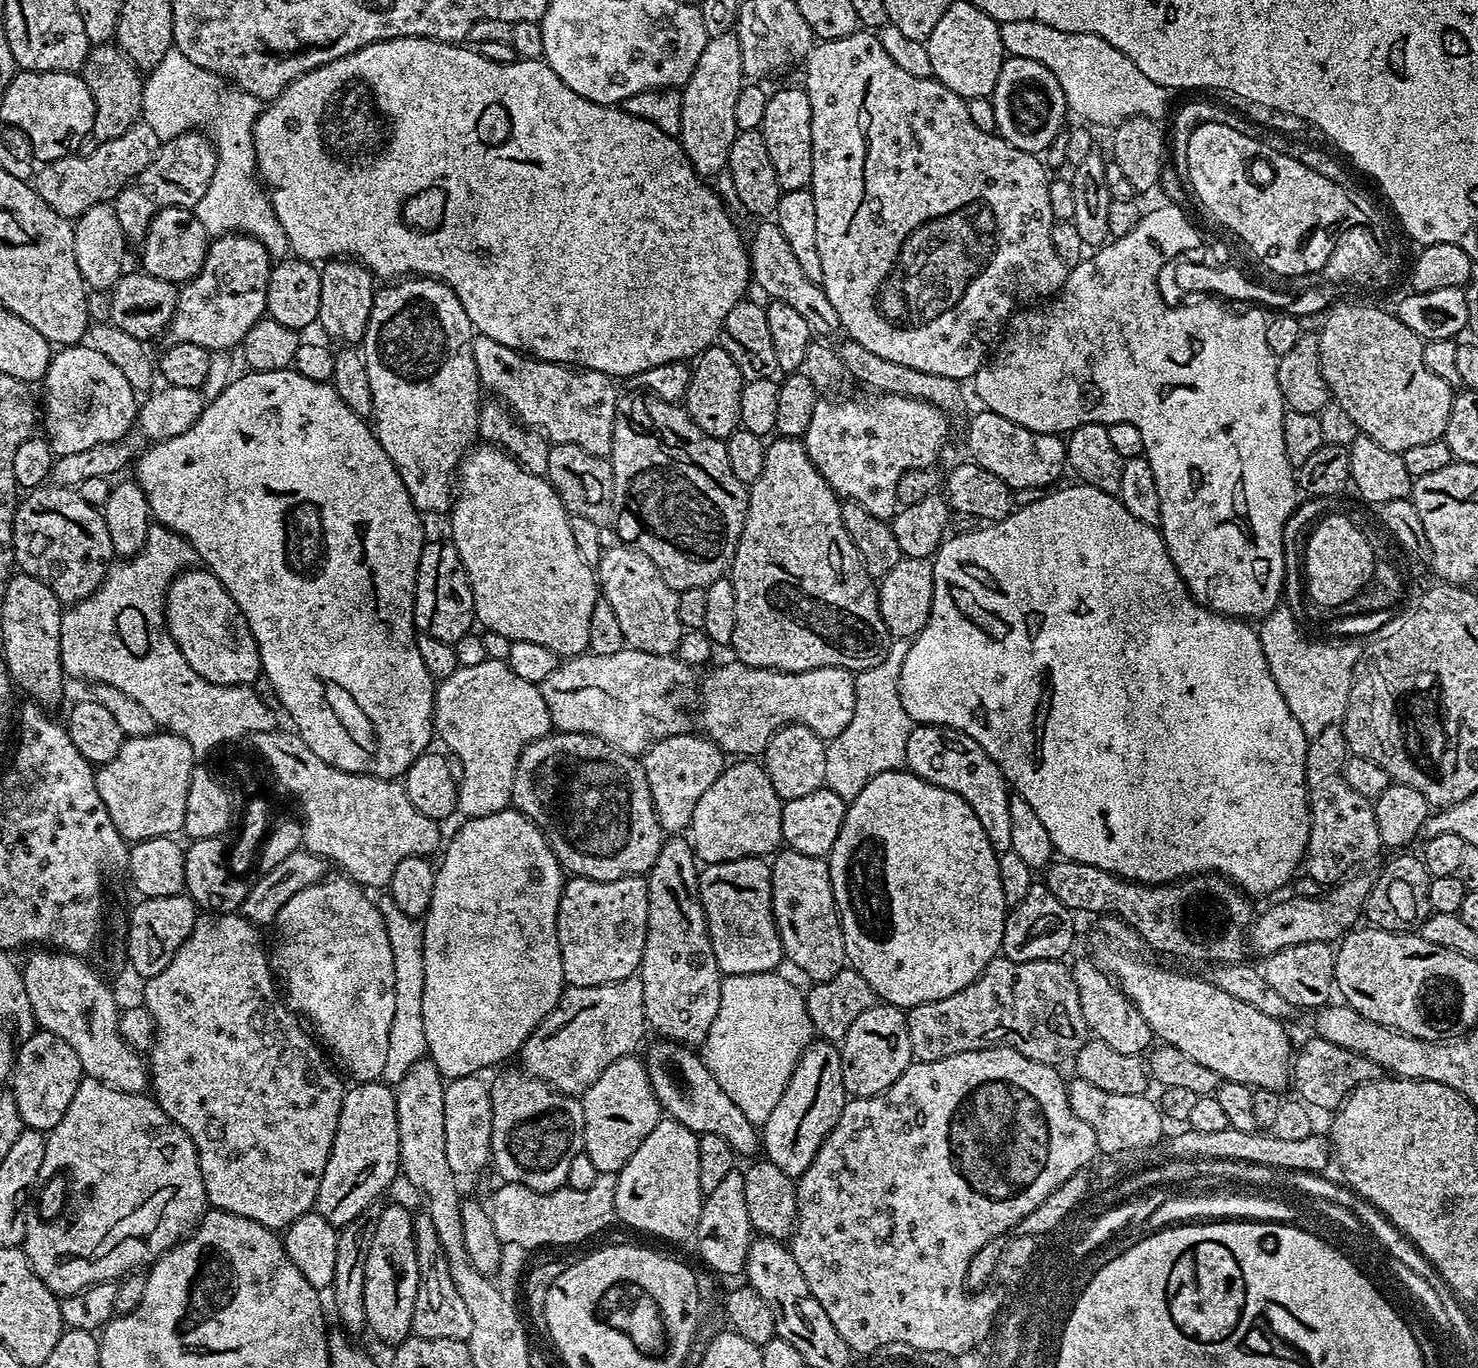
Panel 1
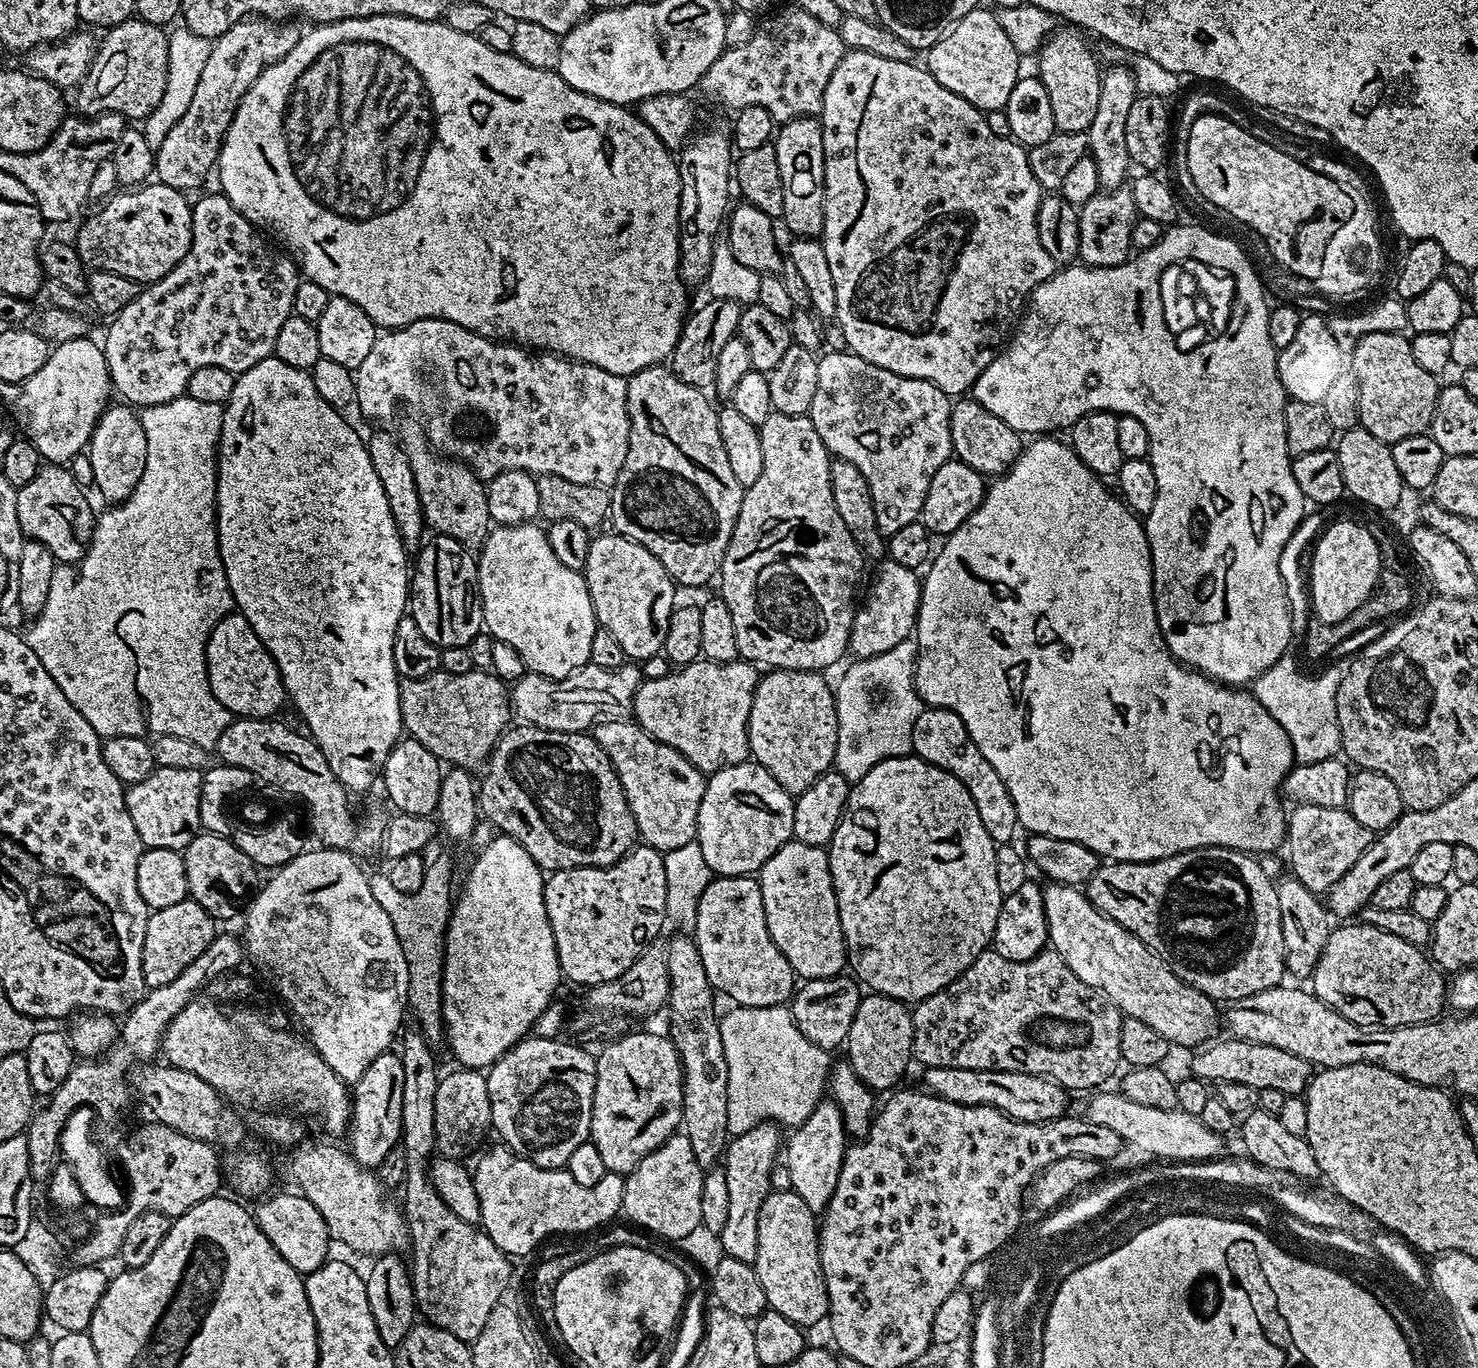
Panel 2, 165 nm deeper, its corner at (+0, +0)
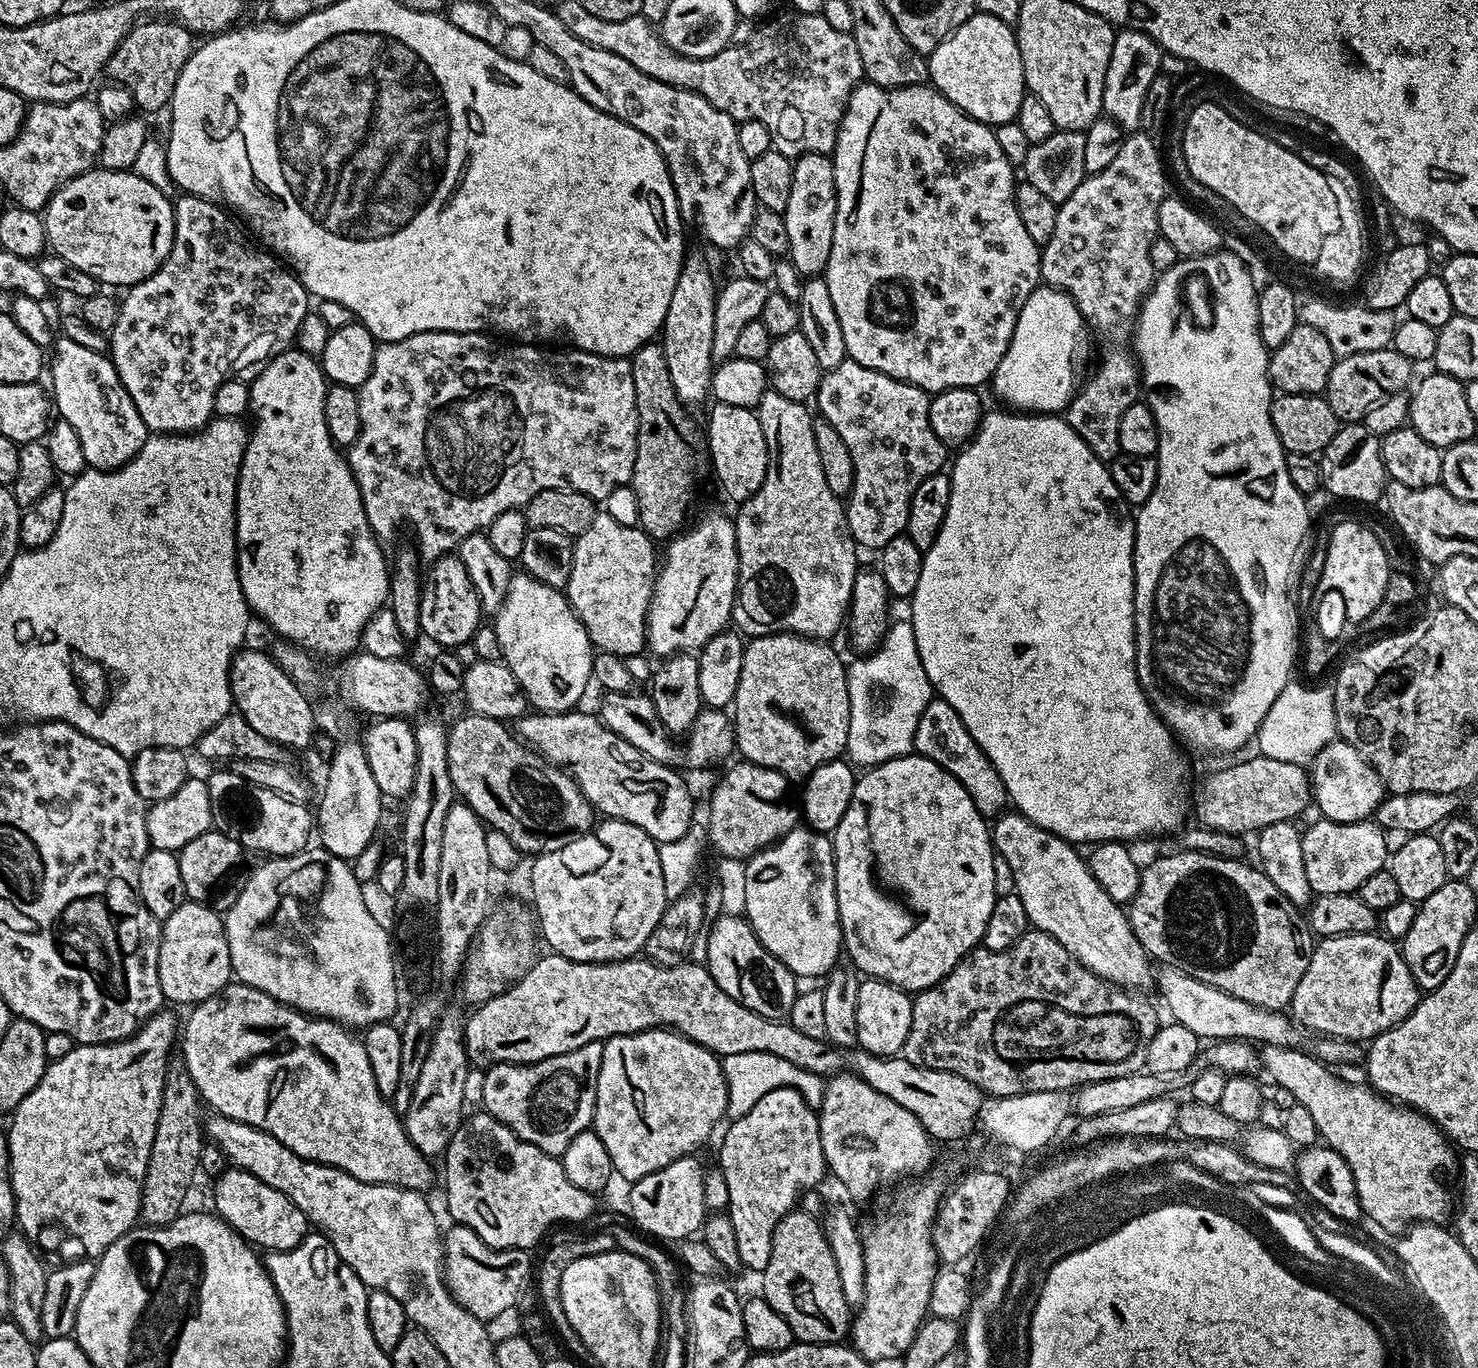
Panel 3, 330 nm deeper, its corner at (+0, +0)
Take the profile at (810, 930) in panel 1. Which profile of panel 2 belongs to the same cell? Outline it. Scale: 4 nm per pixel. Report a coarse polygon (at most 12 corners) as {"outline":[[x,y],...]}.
{"outline":[[793,838],[760,867],[770,938],[797,977],[841,975],[827,851]]}

